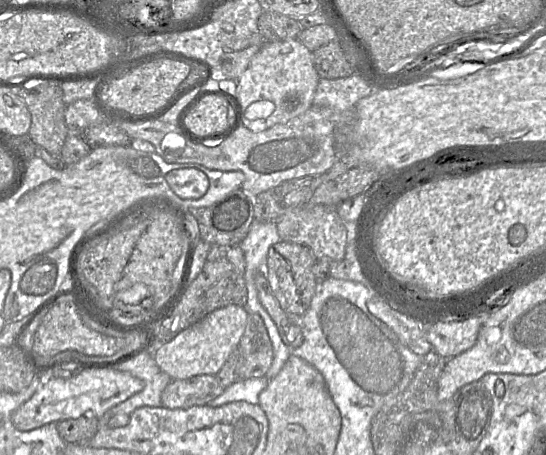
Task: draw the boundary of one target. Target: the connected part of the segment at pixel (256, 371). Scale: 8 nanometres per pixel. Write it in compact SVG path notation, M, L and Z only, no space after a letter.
M248 314L238 349L242 357L239 379L264 377L272 364L274 352L260 315Z

